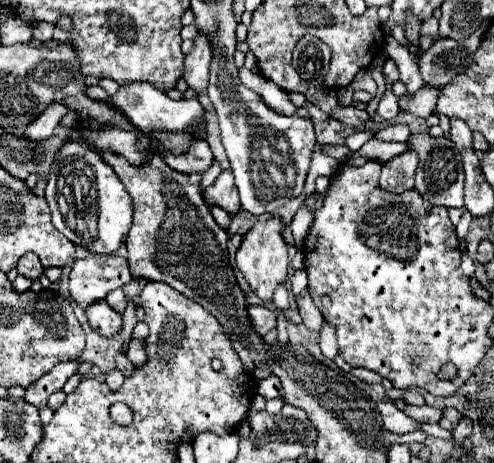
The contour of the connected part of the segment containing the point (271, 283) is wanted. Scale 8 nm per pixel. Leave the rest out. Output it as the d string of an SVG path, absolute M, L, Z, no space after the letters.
M271 218L267 222L257 222L245 236L243 242L237 250L237 268L243 272L247 278L251 290L265 302L273 300L273 292L279 284L287 282L287 270L289 270L289 260L287 260L287 246L281 236L283 224L279 218Z

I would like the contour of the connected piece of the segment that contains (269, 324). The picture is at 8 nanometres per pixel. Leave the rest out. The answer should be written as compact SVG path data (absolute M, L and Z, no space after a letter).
M247 306L247 314L251 320L251 326L255 328L257 334L265 336L269 330L273 330L277 326L277 318L275 312L269 310L267 306Z

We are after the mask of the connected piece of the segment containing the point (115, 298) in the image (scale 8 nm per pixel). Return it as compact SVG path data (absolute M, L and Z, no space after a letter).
M117 288L117 290L109 292L105 300L107 300L107 304L109 304L113 310L117 310L117 312L123 312L123 310L125 310L125 306L127 306L127 298L125 298L125 294L123 294L123 290L121 290L121 288Z

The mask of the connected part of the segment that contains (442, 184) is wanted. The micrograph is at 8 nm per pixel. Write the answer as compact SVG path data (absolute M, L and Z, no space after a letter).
M427 132L411 134L405 142L411 152L419 158L419 168L415 174L415 190L421 192L421 196L439 206L447 208L463 208L463 184L465 184L465 172L463 172L463 158L461 152L455 148L455 142L447 136L431 136Z

